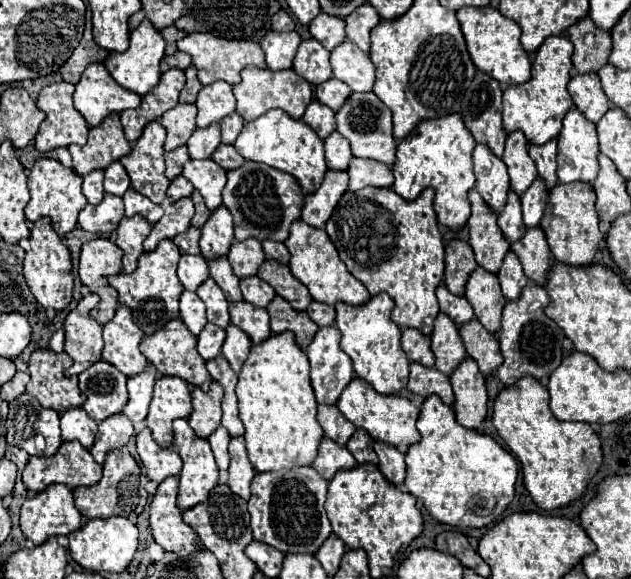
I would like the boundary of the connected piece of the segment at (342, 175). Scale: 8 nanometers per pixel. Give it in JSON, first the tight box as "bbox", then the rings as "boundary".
{"bbox":[301,170,349,228],"boundary":[[[327,170],[319,190],[315,190],[315,194],[305,196],[301,218],[311,226],[317,228],[325,226],[341,194],[347,190],[347,184],[349,184],[349,176],[345,170]]]}

